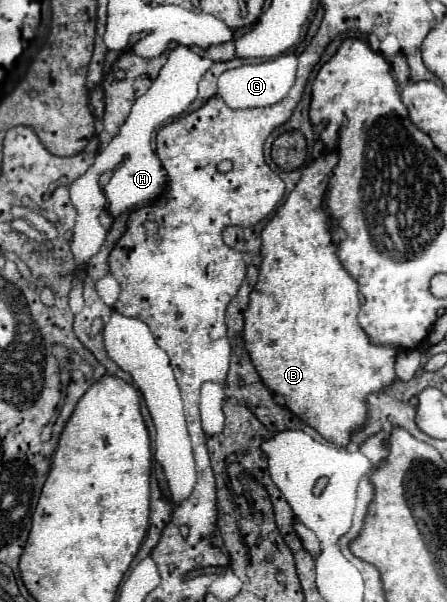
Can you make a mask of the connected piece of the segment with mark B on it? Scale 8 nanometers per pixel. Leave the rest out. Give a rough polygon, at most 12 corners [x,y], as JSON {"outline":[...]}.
{"outline":[[304,167],[262,231],[244,343],[262,383],[346,447],[396,349],[358,325]]}

